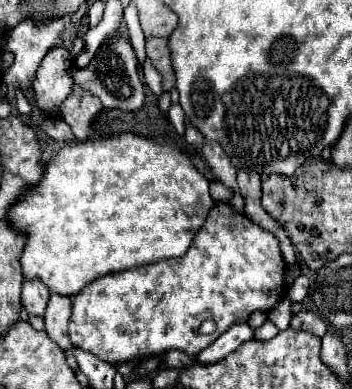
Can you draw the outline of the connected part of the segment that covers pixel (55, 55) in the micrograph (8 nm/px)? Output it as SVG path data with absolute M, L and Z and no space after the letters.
M54 46L48 50L44 60L38 66L34 88L34 102L38 108L54 108L62 104L72 92L72 78L66 74L64 62L68 60L70 52L62 46Z

